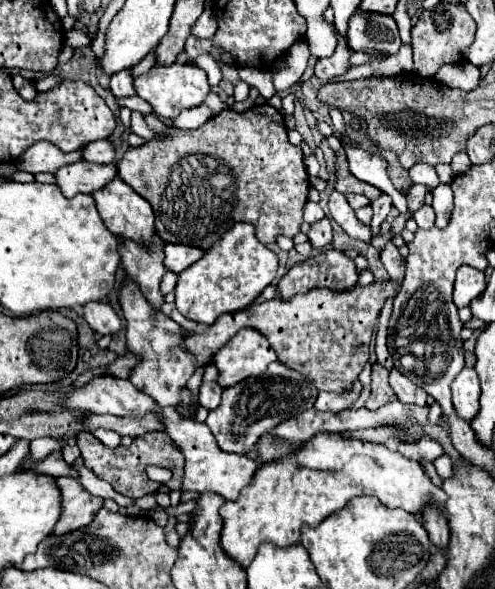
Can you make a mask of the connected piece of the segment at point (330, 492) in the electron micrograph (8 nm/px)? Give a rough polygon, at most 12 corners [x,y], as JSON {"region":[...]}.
{"region":[[317,433],[221,507],[245,569],[357,495],[421,515],[445,491],[419,461]]}

